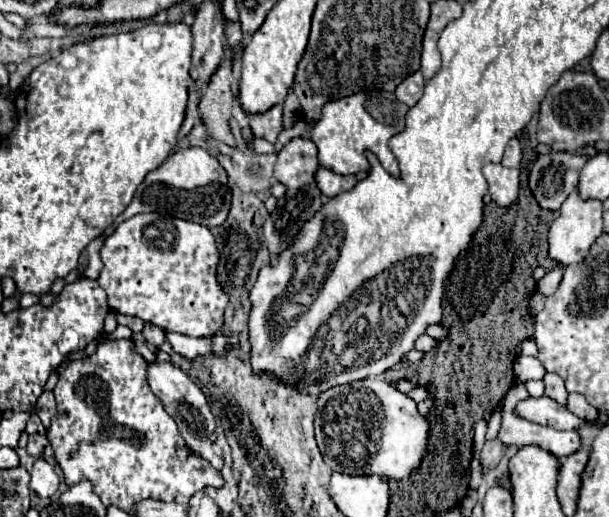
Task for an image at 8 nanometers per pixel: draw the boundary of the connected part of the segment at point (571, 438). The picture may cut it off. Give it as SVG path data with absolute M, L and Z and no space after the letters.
M515 381L501 407L503 423L501 423L501 431L497 437L507 445L541 447L541 449L553 453L555 457L567 457L567 455L573 455L575 451L579 451L581 437L577 431L557 431L557 429L549 429L549 427L543 427L543 425L537 425L537 423L531 423L531 421L525 421L525 419L513 415L517 403L528 397L529 393L525 384Z

